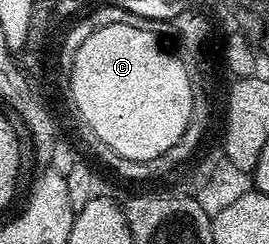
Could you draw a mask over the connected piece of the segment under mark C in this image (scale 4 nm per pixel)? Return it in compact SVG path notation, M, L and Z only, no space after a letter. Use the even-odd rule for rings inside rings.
M108 24L108 28L100 28L80 44L74 58L74 66L71 67L68 77L68 94L74 97L74 102L78 105L78 114L90 125L89 133L99 138L108 148L116 152L120 157L137 162L150 162L154 157L166 154L188 128L189 116L192 114L192 88L189 86L188 66L182 61L177 53L169 54L161 46L159 35L152 32L144 32L140 28L128 28L128 24Z

